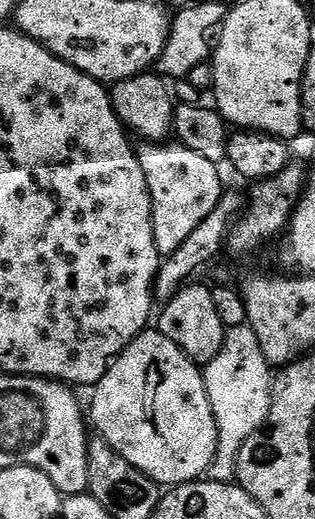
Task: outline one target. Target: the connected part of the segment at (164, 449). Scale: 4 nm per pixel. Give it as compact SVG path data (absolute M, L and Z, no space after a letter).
M156 330L139 333L110 363L107 374L103 374L92 392L91 424L97 427L96 435L127 458L131 466L154 478L169 476L168 483L173 486L192 484L208 473L217 453L217 427L207 398L205 378L202 369L192 364L171 338Z

